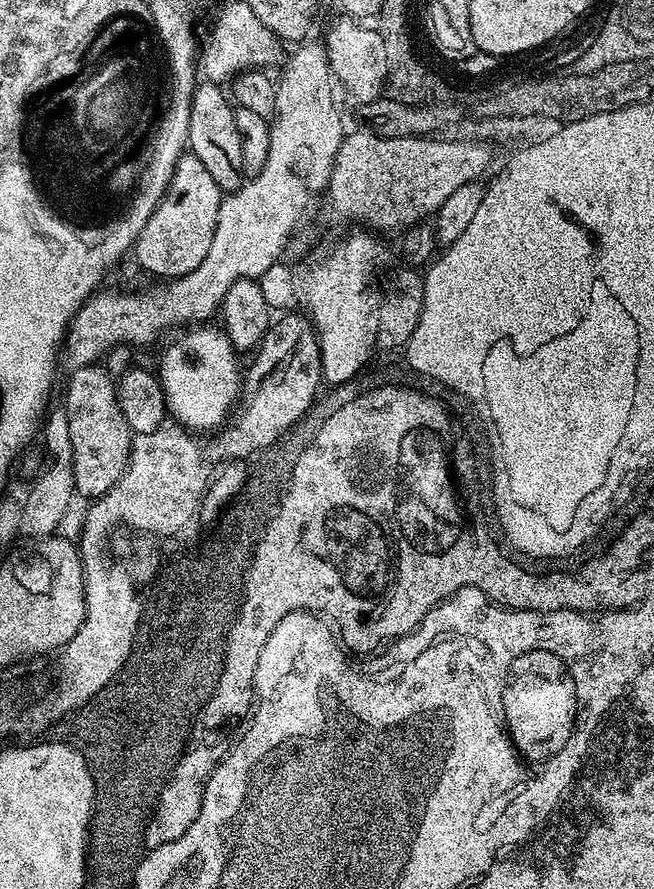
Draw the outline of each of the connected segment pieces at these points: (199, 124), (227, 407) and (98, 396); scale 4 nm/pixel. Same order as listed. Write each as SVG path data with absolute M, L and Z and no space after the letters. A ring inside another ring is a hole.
M200 82L193 88L190 126L188 127L188 148L191 155L199 158L202 166L206 166L210 178L214 178L214 182L224 194L235 192L242 183L242 141L238 139L238 126L234 126L235 113L236 108L221 85Z
M192 326L181 331L184 333L177 340L165 346L158 367L160 385L164 388L164 400L168 403L171 419L176 419L173 421L177 425L200 434L219 429L237 407L242 392L241 375L233 374L236 362L232 357L237 357L236 349L232 347L223 327L208 327L212 326Z
M84 362L72 372L68 380L68 393L62 403L68 411L72 435L72 473L76 483L75 495L95 498L106 495L122 478L132 449L133 433L122 418L118 406L116 380L107 368L96 362Z

